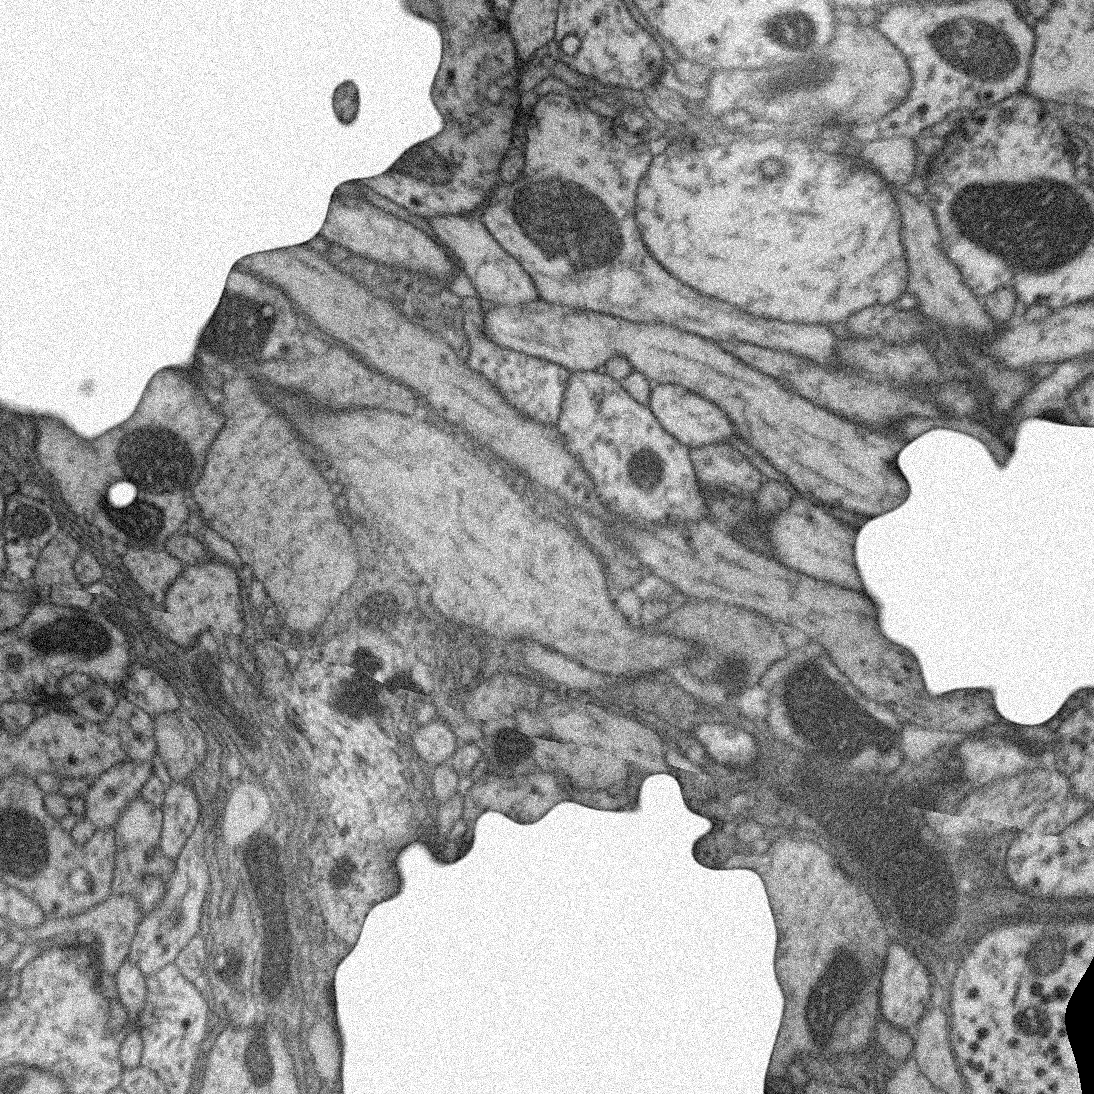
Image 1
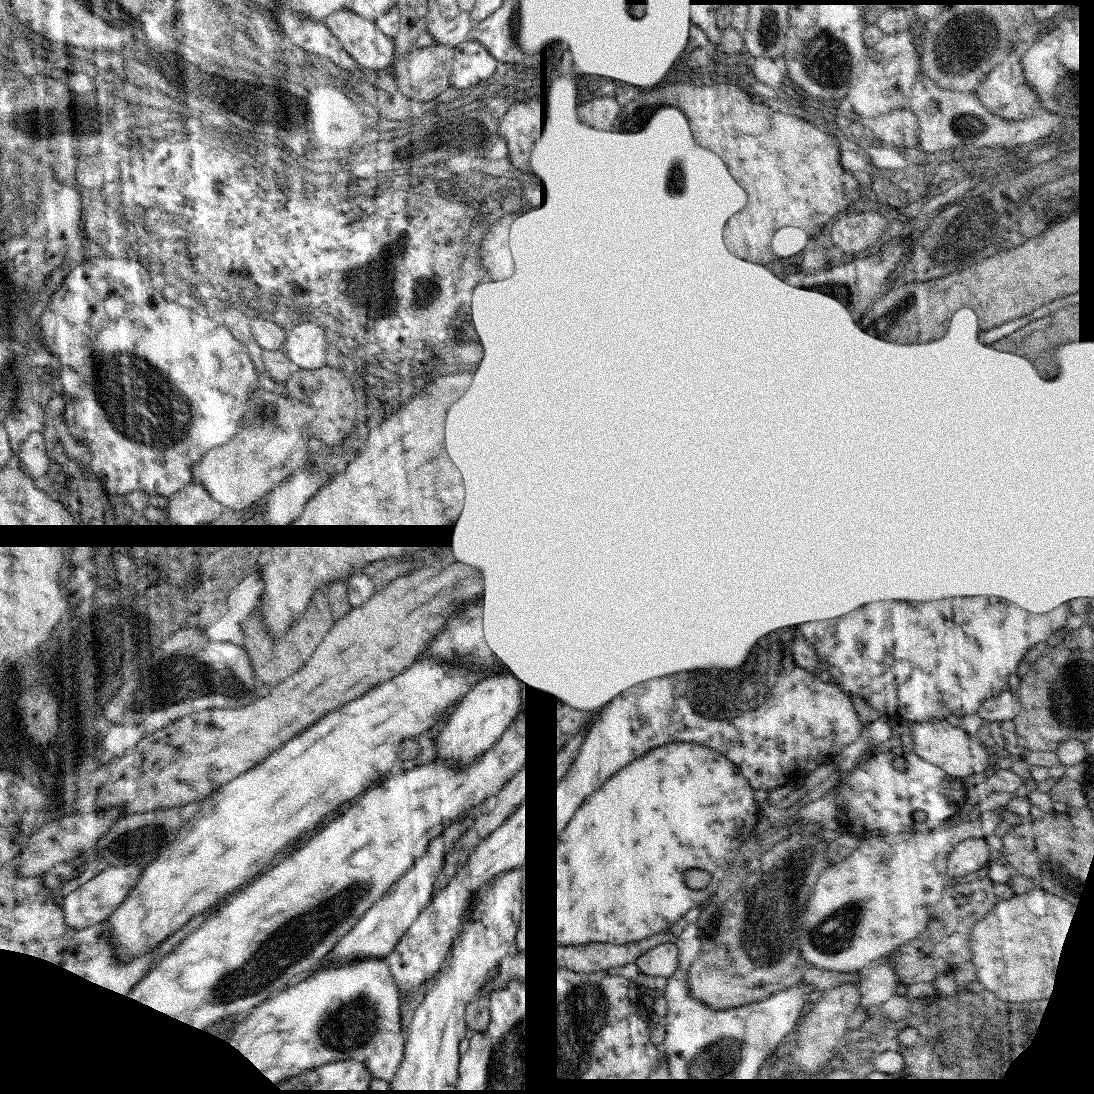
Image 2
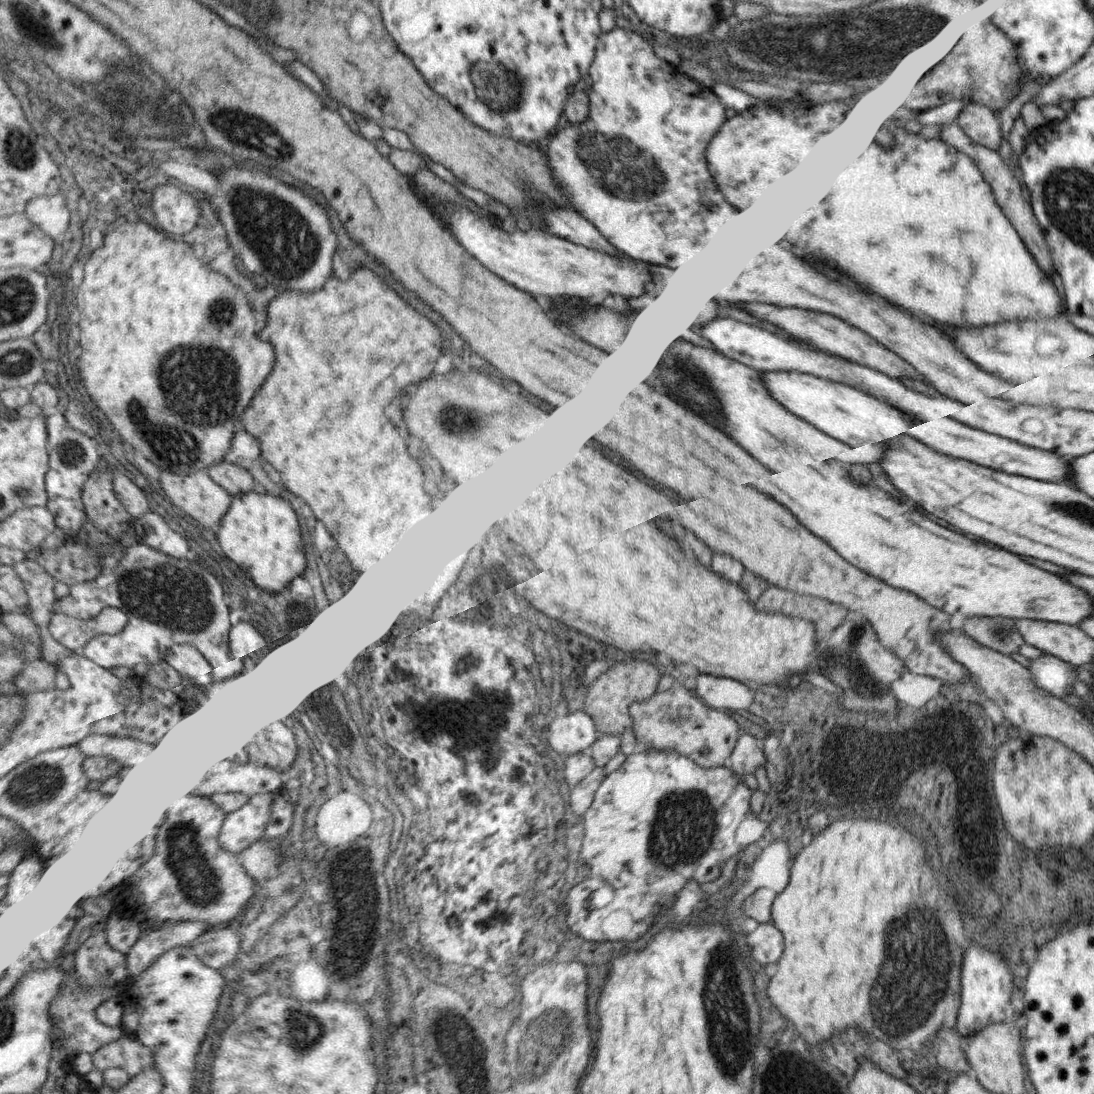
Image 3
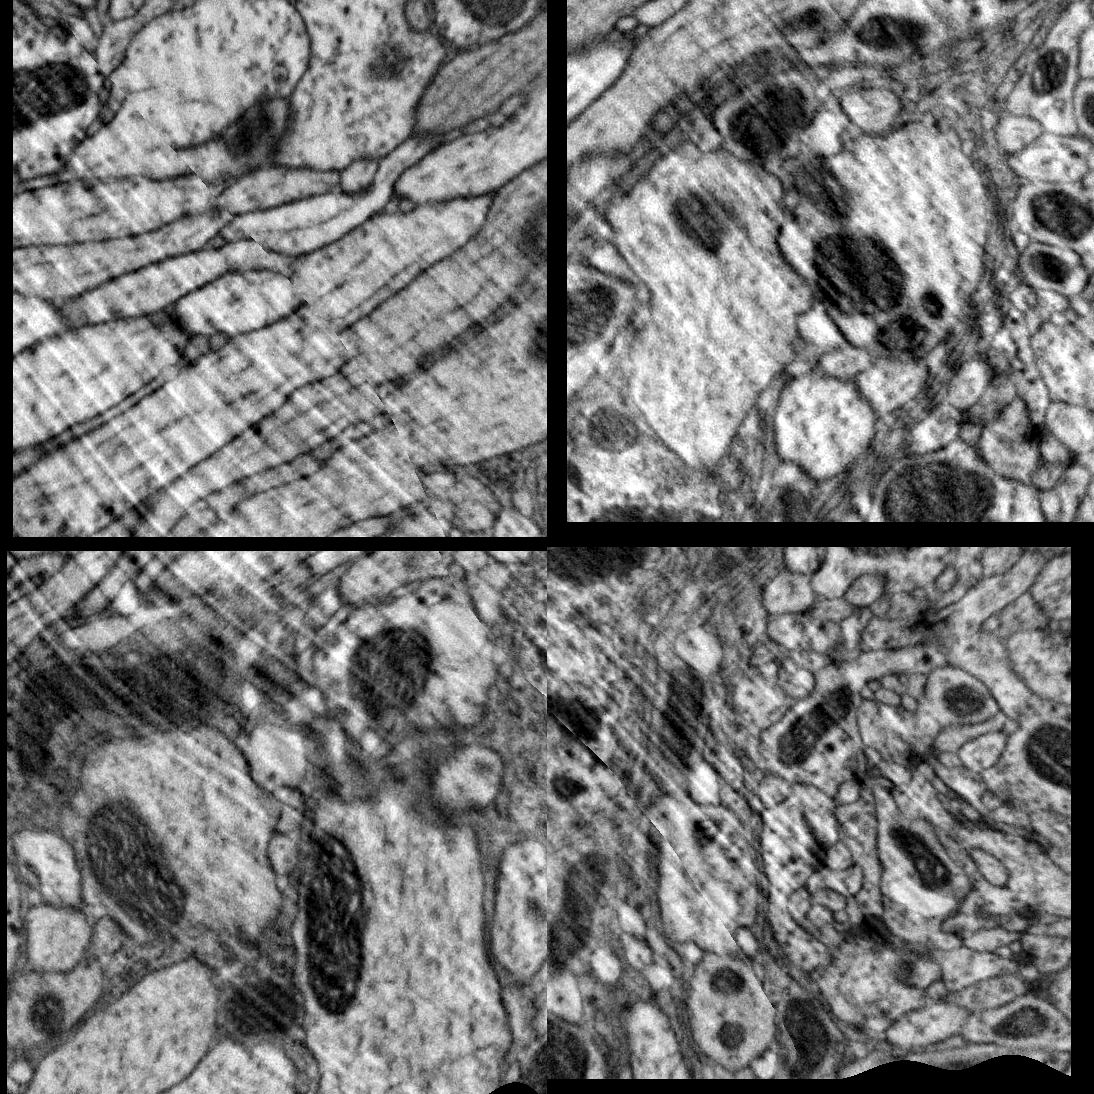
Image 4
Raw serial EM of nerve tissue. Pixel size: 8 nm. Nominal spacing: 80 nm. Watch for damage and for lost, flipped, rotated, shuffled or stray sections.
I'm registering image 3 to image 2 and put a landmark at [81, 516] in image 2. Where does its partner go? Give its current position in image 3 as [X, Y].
[792, 850]

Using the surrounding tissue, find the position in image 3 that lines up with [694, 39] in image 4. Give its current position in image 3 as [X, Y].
[340, 155]

